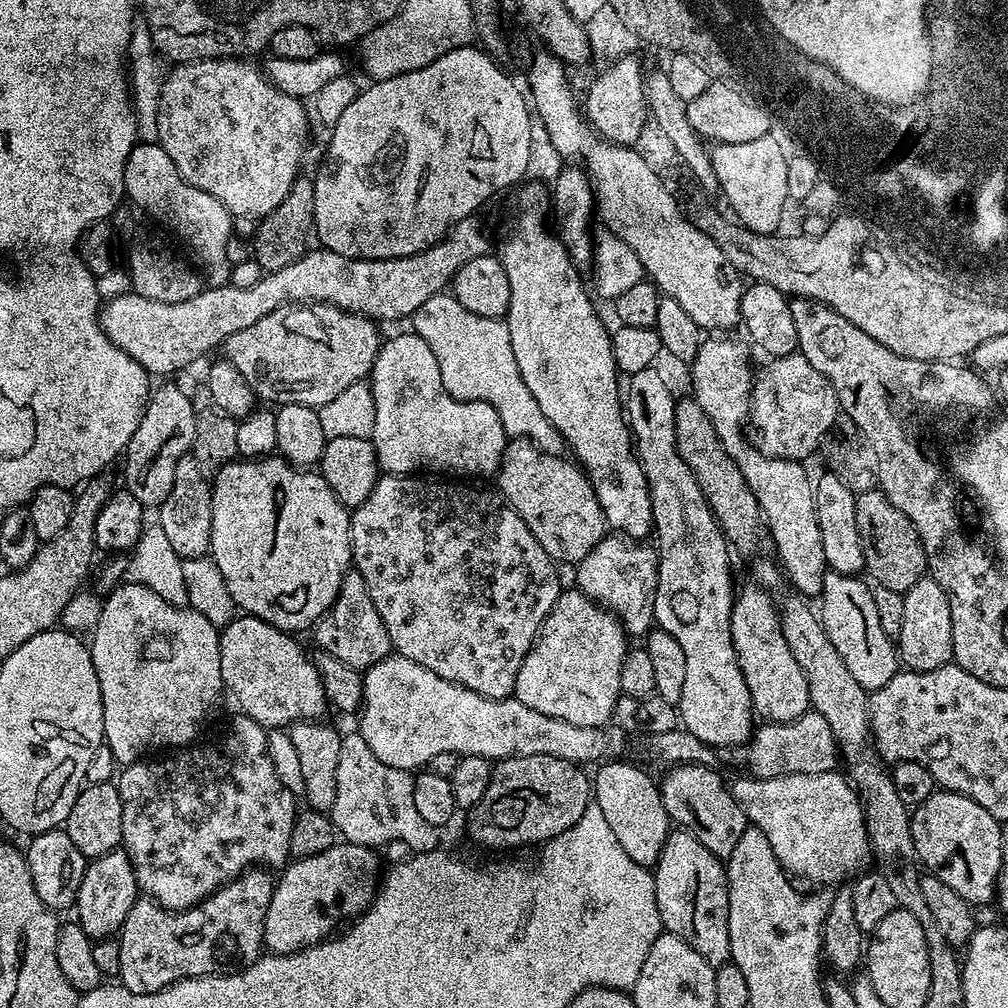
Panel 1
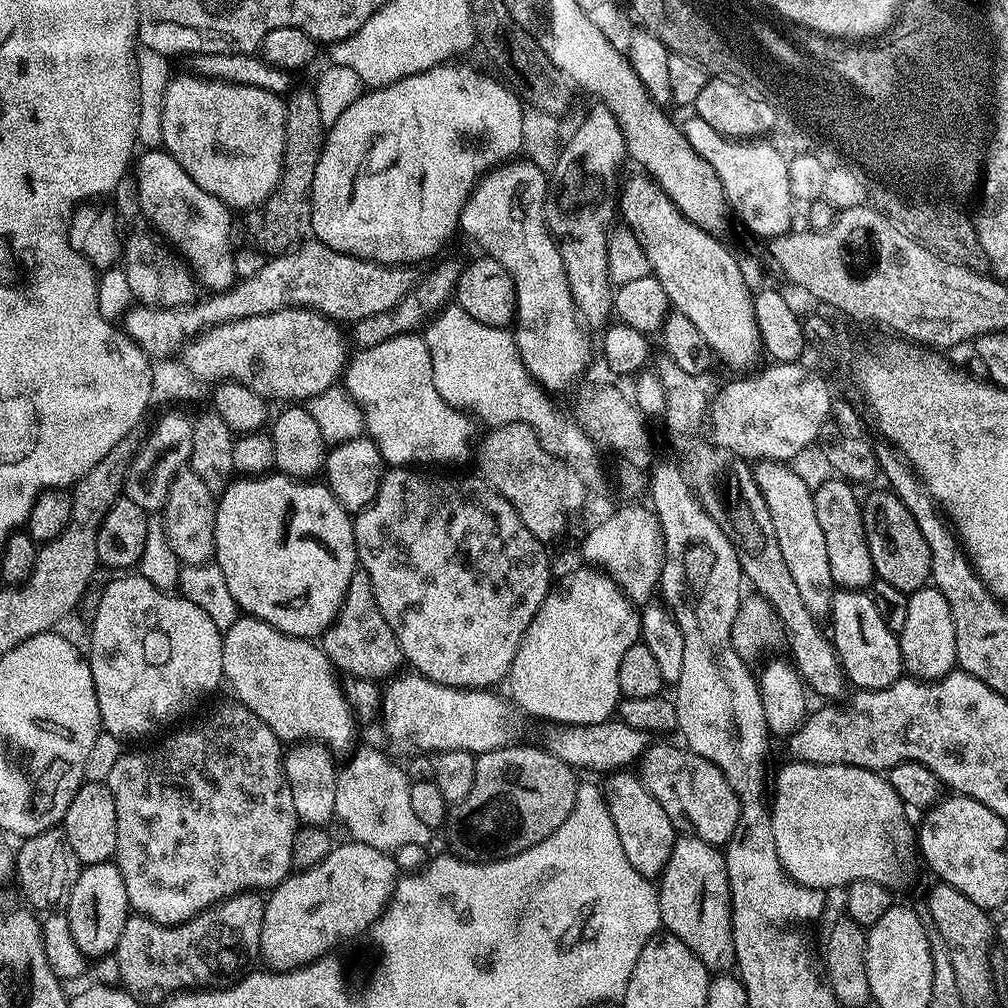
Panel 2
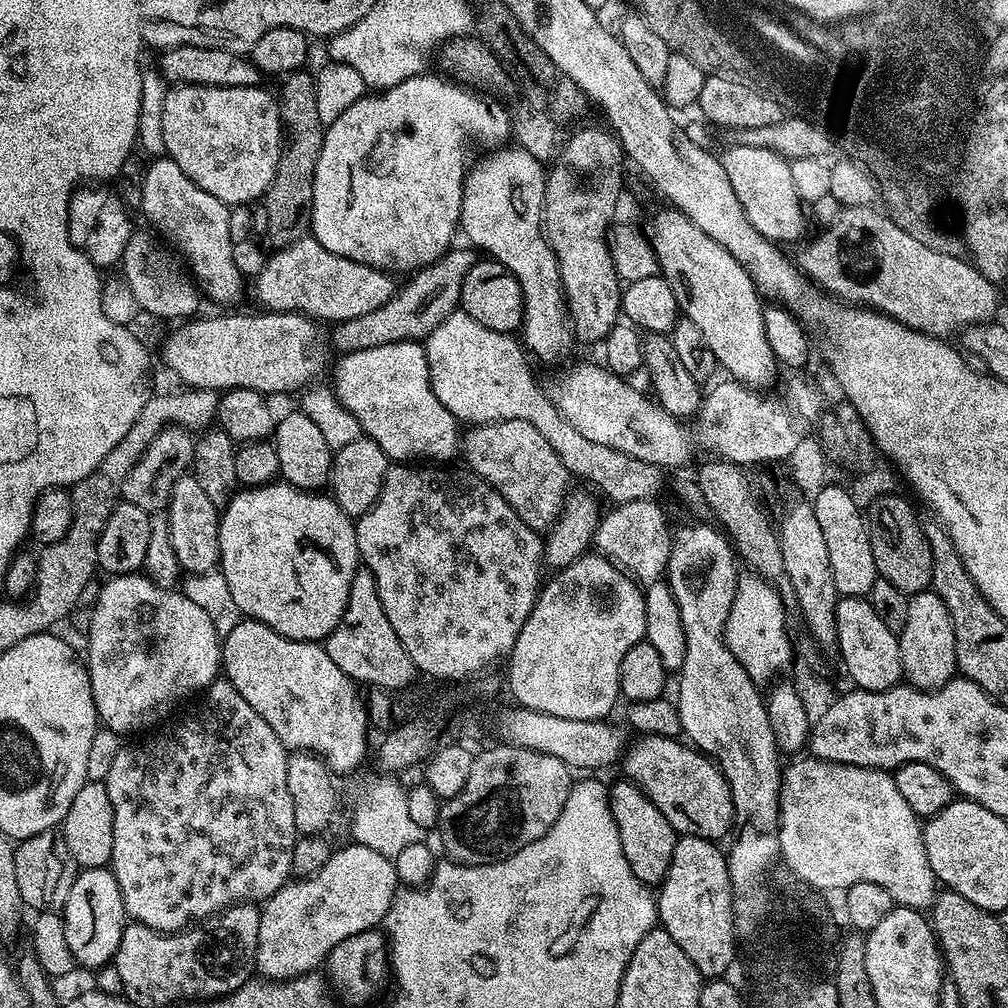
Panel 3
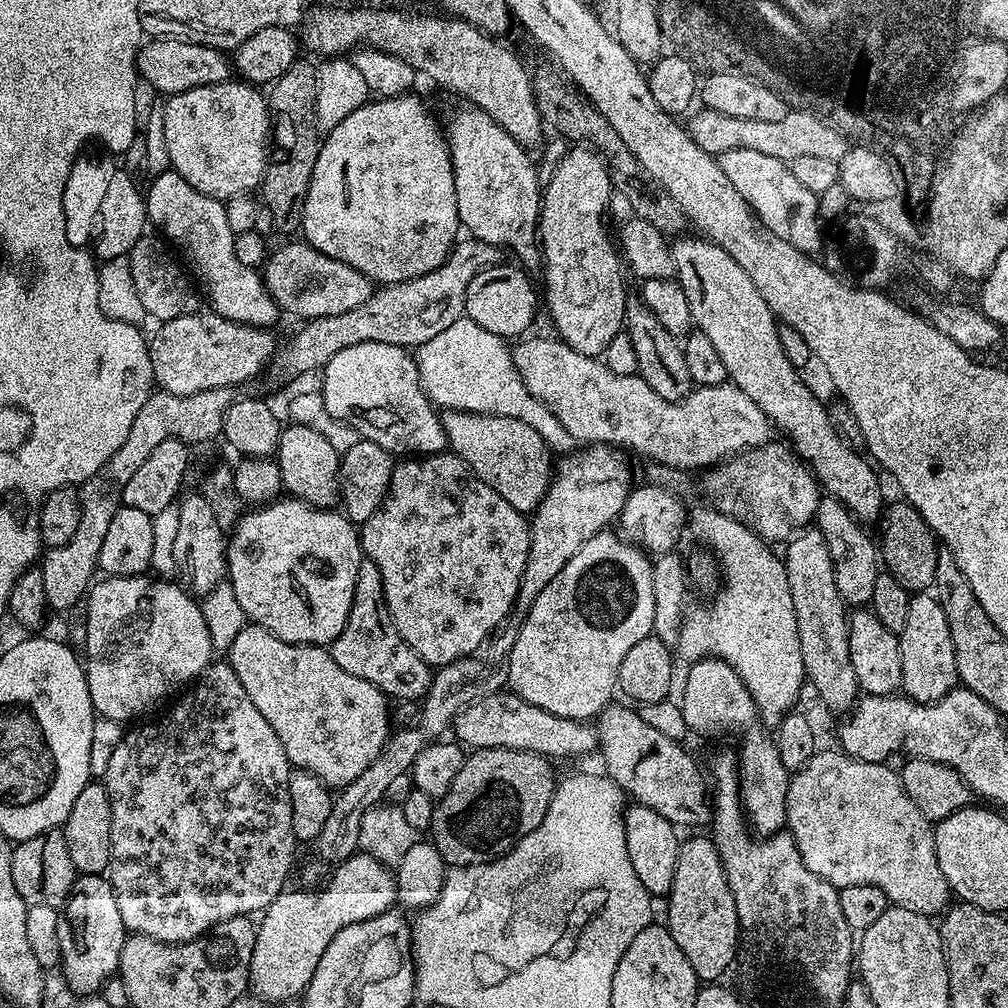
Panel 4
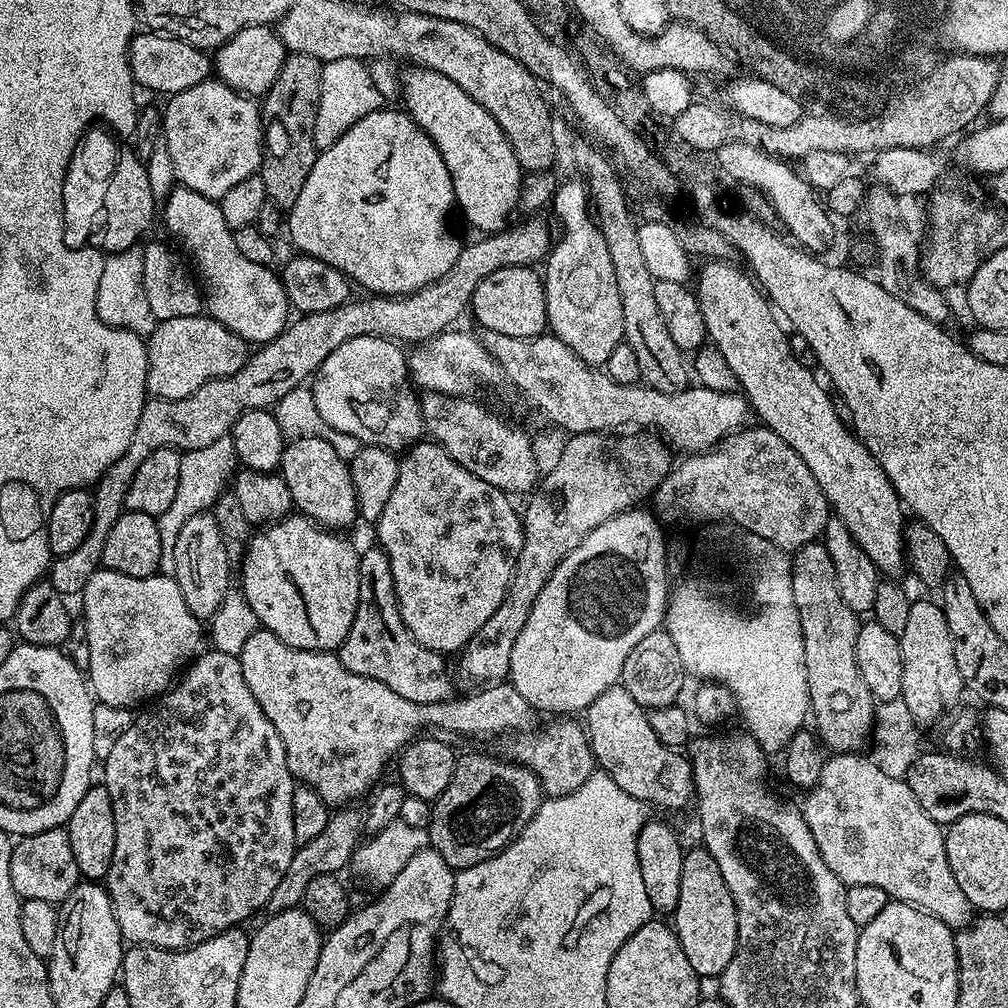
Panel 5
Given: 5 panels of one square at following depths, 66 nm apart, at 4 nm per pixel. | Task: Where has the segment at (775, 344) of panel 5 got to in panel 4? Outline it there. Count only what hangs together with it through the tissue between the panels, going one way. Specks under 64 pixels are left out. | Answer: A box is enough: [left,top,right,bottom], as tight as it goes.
[671,234,886,522]

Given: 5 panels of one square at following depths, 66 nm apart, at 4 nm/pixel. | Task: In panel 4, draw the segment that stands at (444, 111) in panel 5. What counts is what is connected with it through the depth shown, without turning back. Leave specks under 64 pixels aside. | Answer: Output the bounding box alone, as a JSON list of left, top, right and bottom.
[446,106,542,269]

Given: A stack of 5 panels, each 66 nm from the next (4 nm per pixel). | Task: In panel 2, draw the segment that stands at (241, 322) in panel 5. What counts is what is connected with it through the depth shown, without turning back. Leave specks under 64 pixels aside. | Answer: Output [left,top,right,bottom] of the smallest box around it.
[134,151,237,294]

